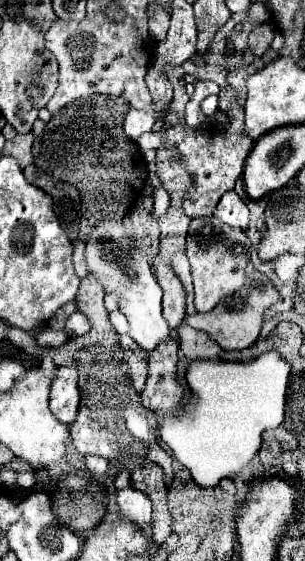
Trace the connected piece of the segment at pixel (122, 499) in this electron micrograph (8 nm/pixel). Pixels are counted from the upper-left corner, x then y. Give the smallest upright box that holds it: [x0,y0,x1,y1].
[116,486,152,528]

